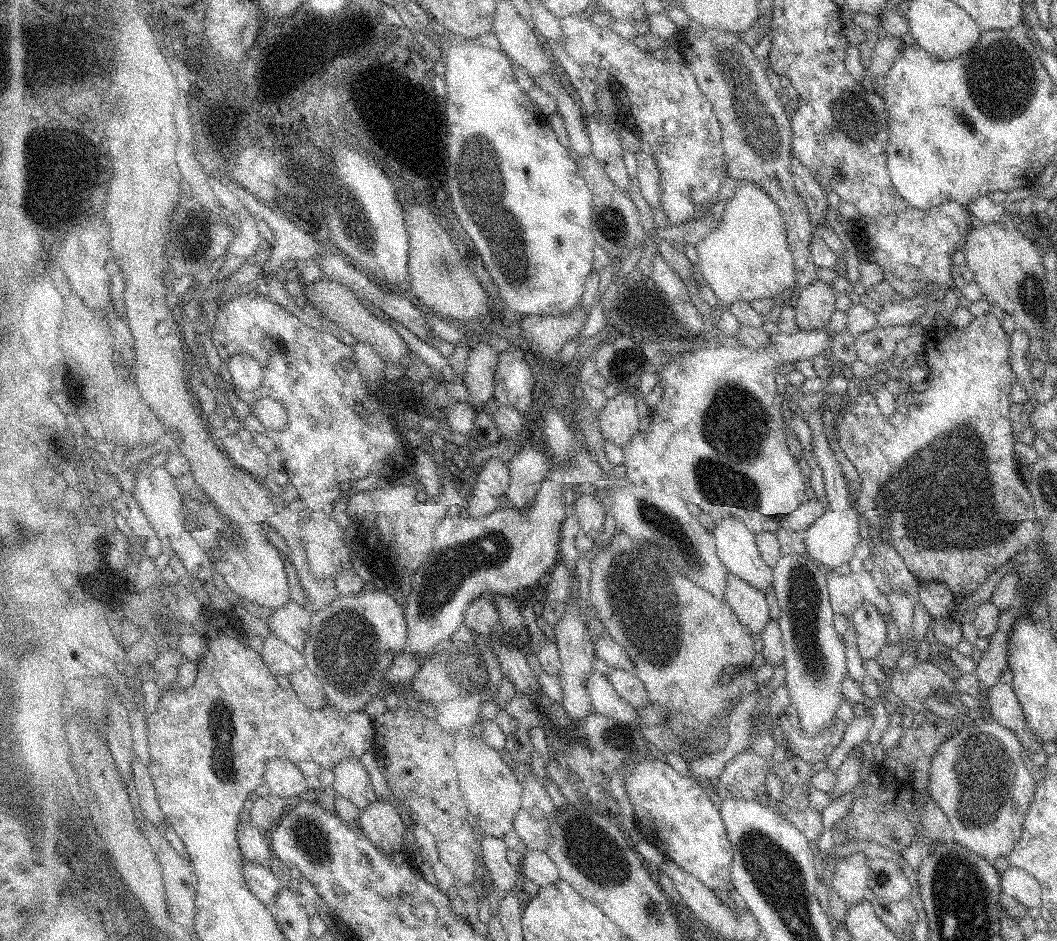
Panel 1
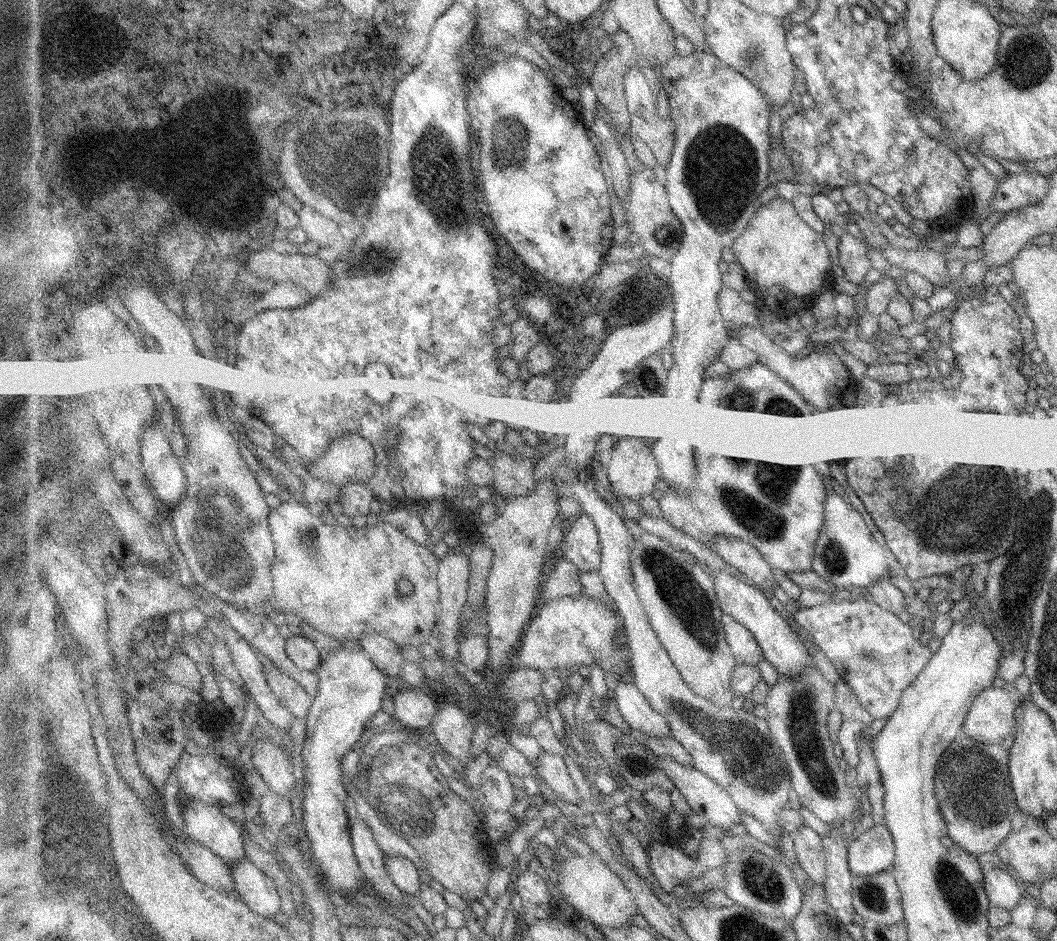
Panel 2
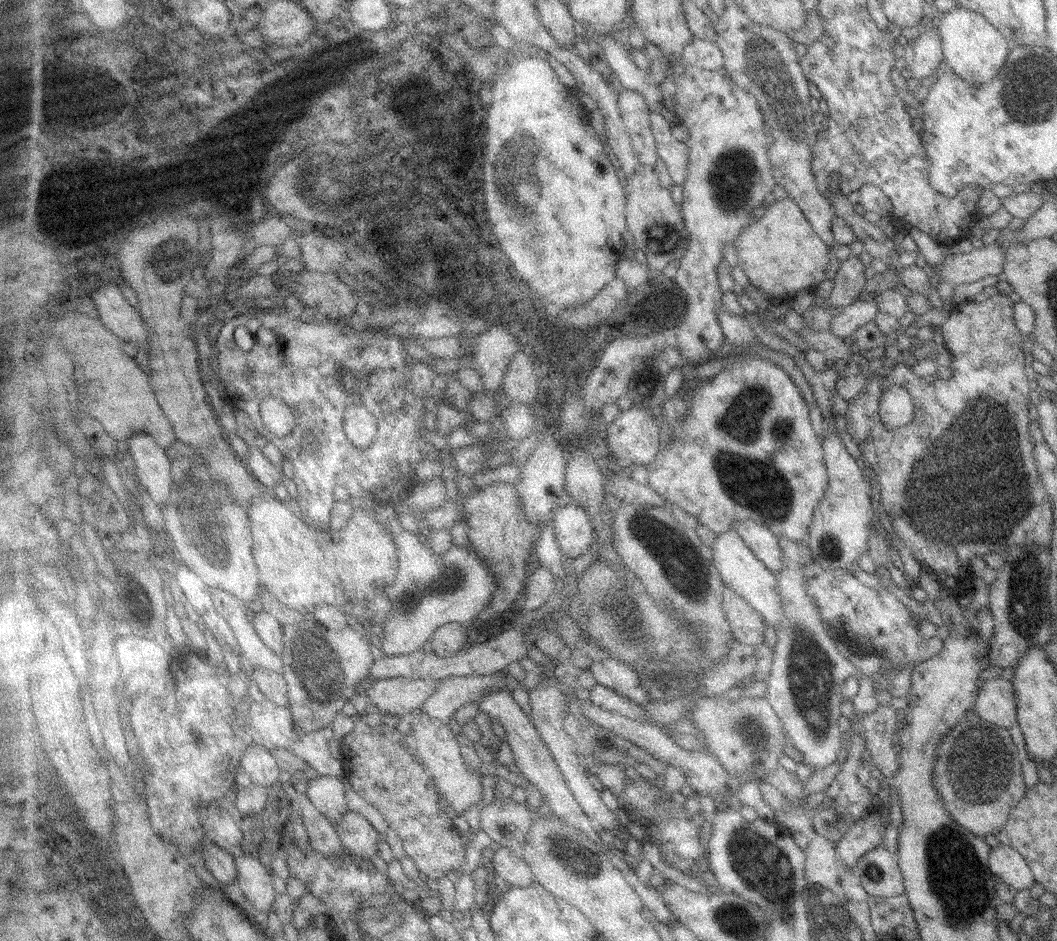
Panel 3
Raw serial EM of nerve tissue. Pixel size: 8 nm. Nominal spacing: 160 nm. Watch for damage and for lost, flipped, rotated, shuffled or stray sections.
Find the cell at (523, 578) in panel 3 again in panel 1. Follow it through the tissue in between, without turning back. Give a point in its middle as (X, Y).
(494, 478)

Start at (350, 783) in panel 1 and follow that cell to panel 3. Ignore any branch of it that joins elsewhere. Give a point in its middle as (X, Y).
(328, 793)

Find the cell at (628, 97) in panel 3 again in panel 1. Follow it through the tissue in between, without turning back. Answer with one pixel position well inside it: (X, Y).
(607, 147)

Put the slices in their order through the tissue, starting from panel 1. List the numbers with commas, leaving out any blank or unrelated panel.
1, 3, 2

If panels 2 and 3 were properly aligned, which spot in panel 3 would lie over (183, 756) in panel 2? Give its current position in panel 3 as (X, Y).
(173, 731)

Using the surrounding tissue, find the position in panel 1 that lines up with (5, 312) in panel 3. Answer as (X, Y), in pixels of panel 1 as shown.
(1, 308)

